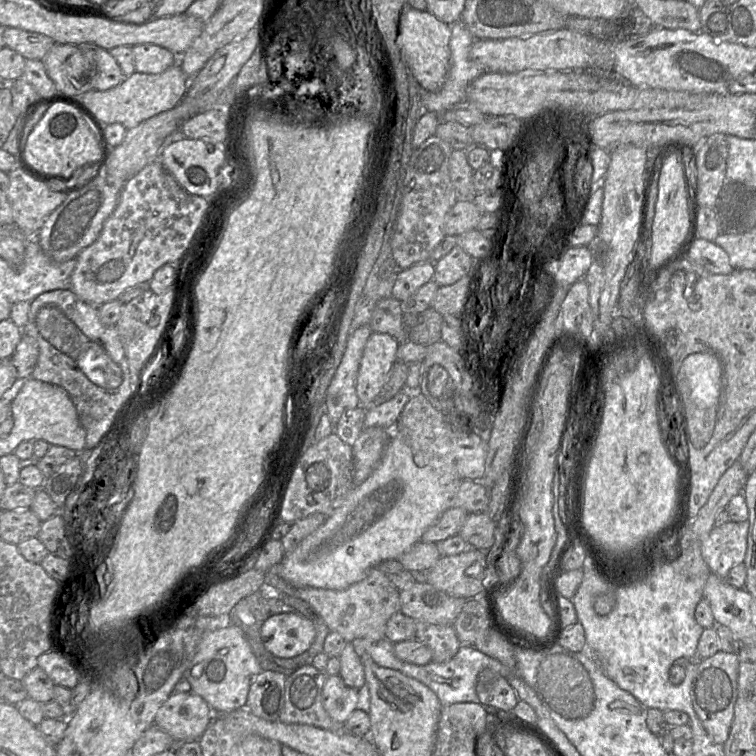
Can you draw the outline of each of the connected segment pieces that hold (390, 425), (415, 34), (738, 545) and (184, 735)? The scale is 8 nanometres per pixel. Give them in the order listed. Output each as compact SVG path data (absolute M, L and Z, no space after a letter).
M402 389L390 400L367 410L364 420L364 428L381 427L385 430L392 431L404 406L409 401L410 396L410 391Z
M407 8L400 16L396 44L401 58L426 91L440 90L446 80L450 68L450 38L451 25L440 21L428 11Z
M730 520L722 526L713 527L706 539L702 541L701 546L702 557L711 573L725 579L733 567L744 563L749 527L749 520L743 522L733 522Z
M192 692L172 693L159 708L154 725L167 732L175 741L198 740L214 719L211 706L199 695Z

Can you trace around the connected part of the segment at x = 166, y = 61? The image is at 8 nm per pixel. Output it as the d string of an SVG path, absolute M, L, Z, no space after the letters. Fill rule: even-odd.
M140 44L133 48L135 71L159 74L178 63L179 58L170 50L156 44Z

